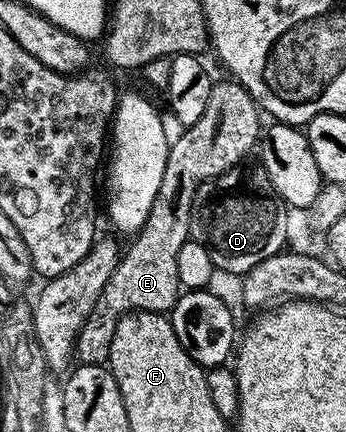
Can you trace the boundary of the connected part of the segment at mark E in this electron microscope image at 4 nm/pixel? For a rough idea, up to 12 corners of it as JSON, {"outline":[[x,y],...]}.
{"outline":[[218,80],[169,146],[143,227],[77,336],[105,365],[127,313],[168,314],[204,181],[242,164],[262,110]]}

